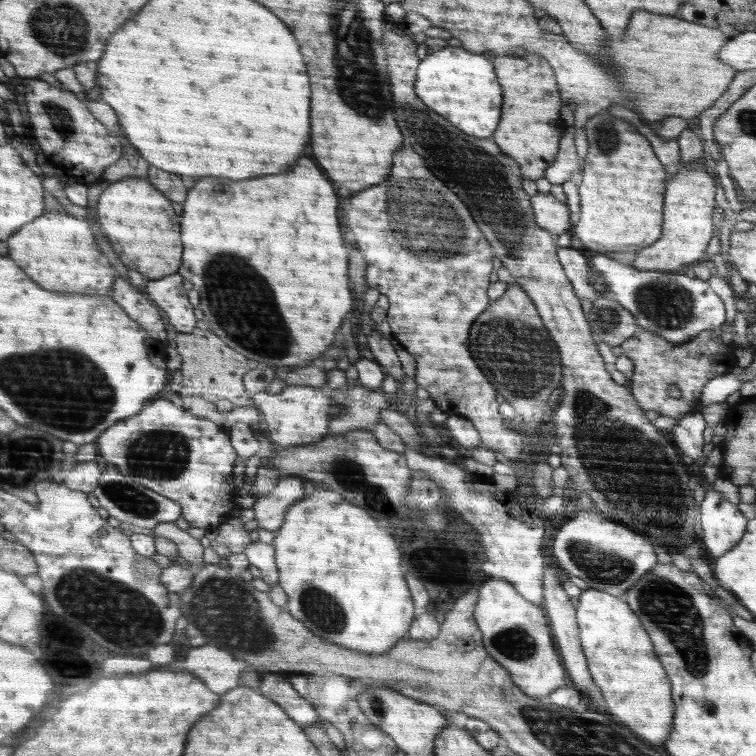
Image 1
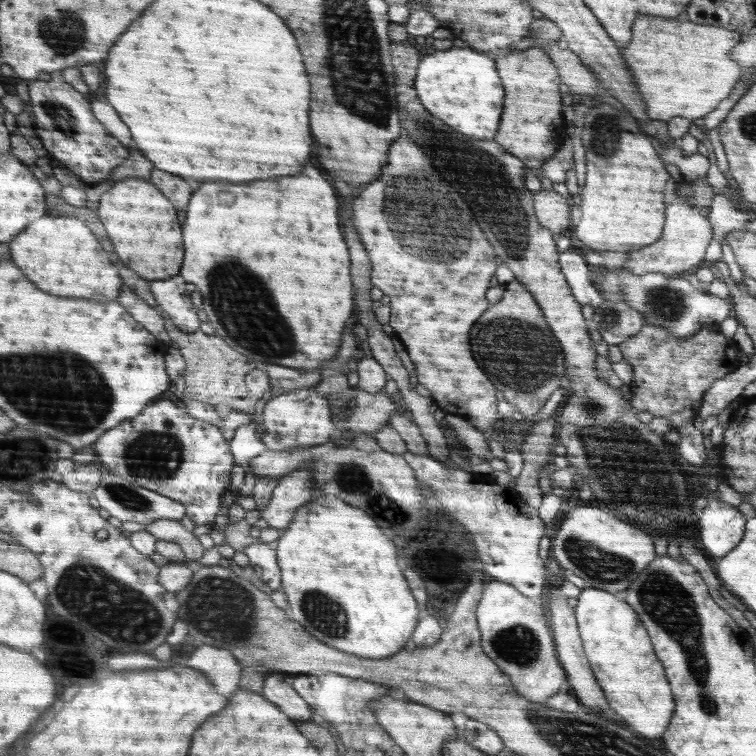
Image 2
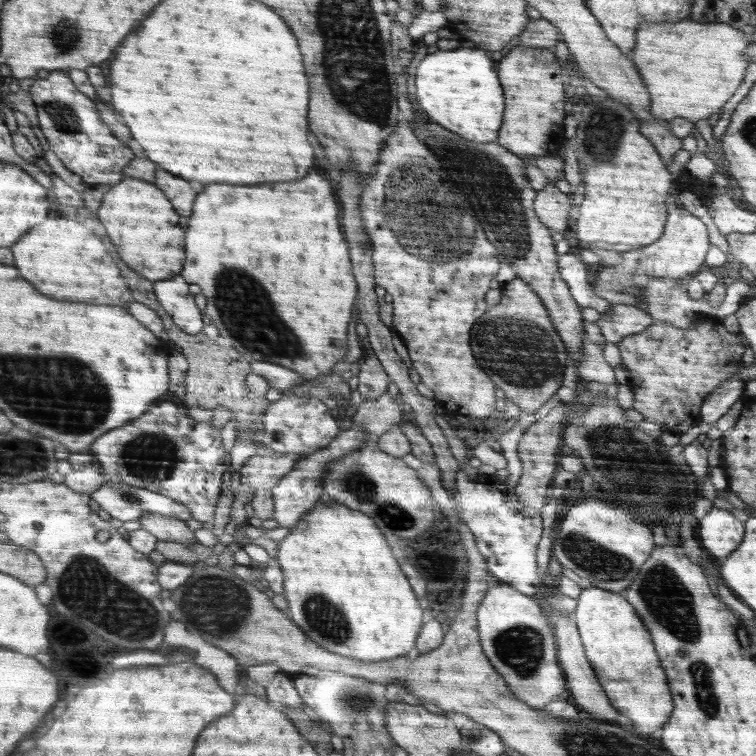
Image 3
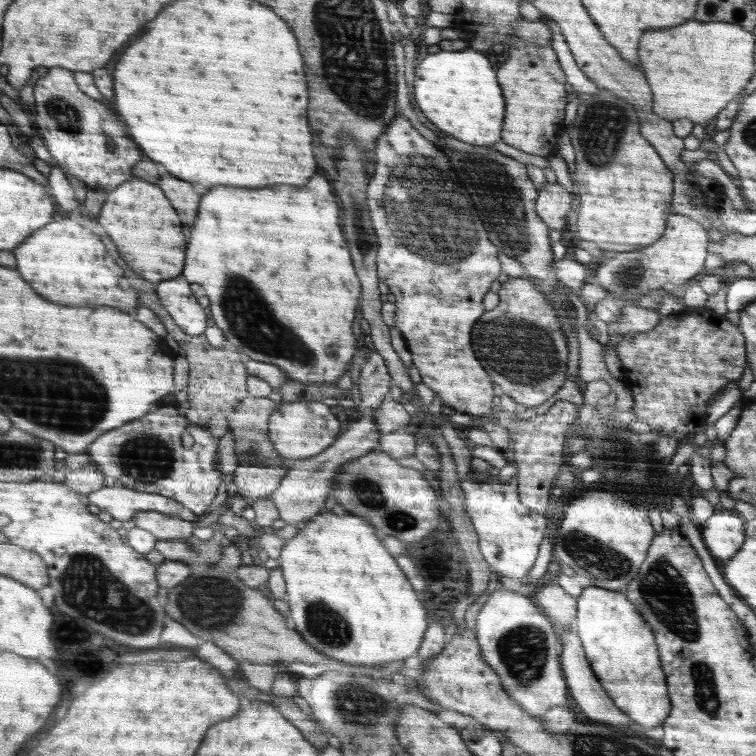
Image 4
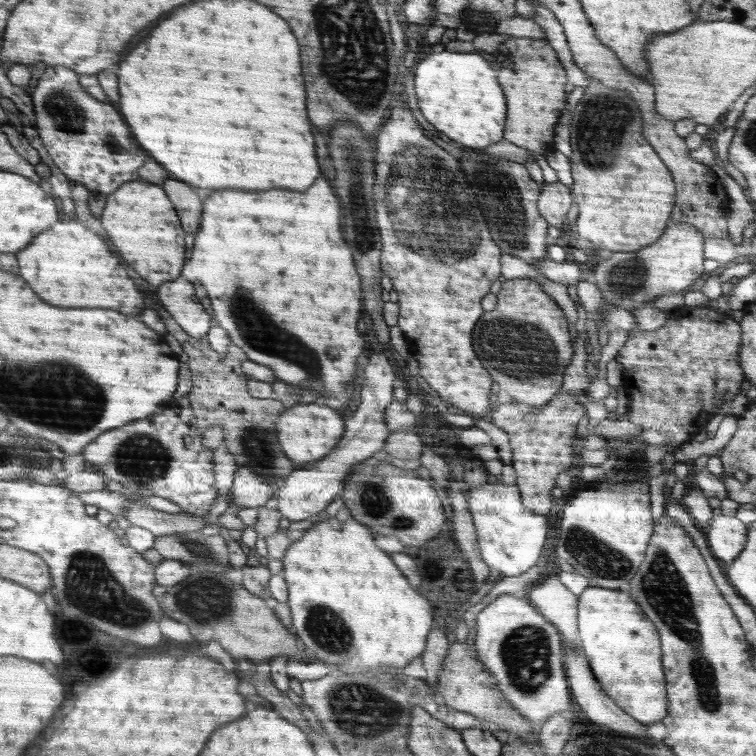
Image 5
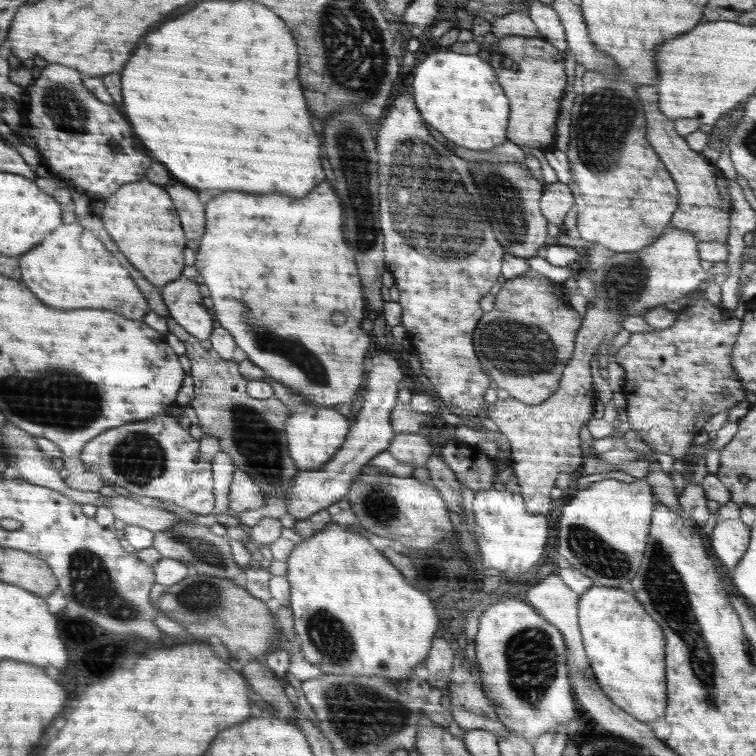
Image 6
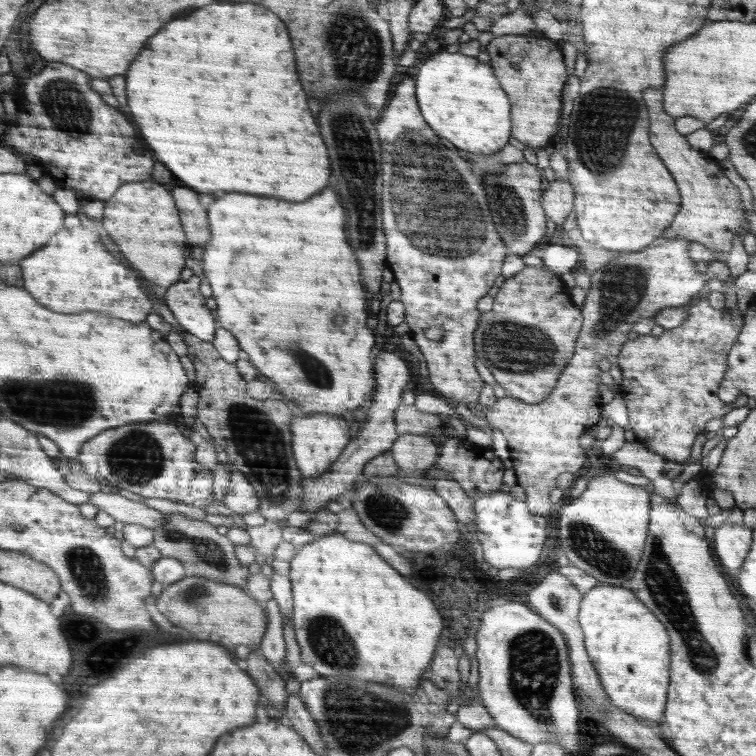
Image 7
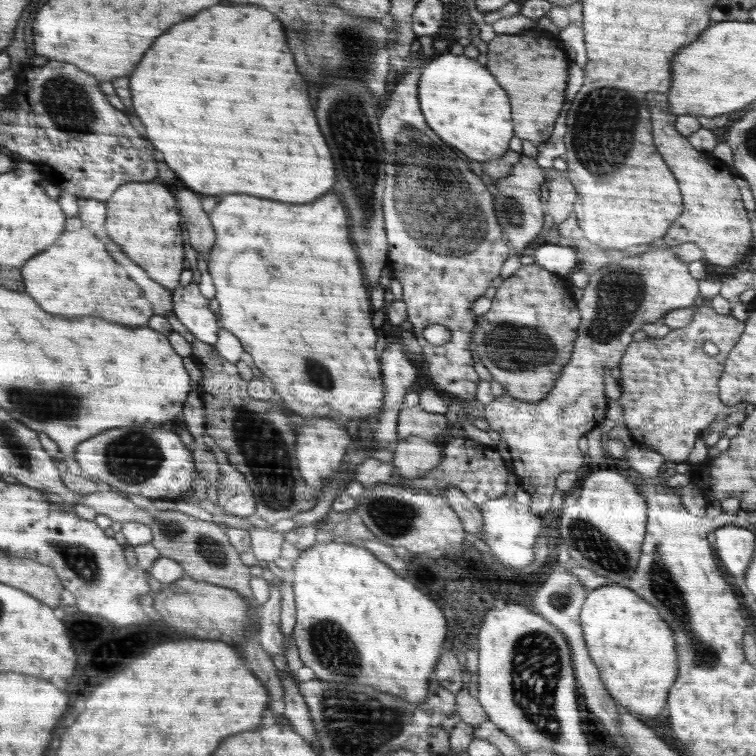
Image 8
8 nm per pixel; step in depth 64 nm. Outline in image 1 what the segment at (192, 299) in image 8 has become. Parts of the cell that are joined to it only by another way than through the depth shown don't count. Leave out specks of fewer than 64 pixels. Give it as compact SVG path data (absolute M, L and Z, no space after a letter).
M174 274L170 278L147 281L148 294L162 308L170 324L180 332L194 332L199 327L196 308L190 302L186 282L182 274Z

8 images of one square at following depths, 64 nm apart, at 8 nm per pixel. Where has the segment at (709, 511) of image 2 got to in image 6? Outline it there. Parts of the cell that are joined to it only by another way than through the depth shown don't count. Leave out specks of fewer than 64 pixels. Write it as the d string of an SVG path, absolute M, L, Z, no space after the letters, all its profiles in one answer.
M736 518L718 520L710 532L712 536L709 540L713 554L728 568L728 572L734 572L748 548L750 528L742 524L740 518Z

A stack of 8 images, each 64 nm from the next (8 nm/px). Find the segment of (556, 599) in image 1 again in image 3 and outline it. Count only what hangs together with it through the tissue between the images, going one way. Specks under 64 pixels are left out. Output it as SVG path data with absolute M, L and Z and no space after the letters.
M553 613L553 625L556 626L556 639L559 642L559 660L564 670L567 670L567 686L572 692L570 695L575 704L578 704L582 710L594 714L596 718L604 718L604 720L616 720L618 712L610 706L602 686L598 684L594 670L590 668L590 662L584 656L584 648L580 642L580 635L573 614L564 615L564 613Z

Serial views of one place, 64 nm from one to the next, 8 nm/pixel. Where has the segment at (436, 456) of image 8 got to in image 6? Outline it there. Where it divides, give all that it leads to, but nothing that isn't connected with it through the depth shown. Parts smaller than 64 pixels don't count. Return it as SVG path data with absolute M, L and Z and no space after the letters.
M418 433L395 434L387 450L396 460L413 464L415 468L424 468L433 455L428 439Z

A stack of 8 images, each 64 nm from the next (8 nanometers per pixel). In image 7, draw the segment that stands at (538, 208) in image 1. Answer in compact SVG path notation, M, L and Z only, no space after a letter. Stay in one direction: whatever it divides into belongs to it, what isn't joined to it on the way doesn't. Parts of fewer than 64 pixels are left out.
M556 178L548 182L548 190L544 191L543 206L547 215L555 224L562 224L566 216L572 212L574 190L569 181Z

